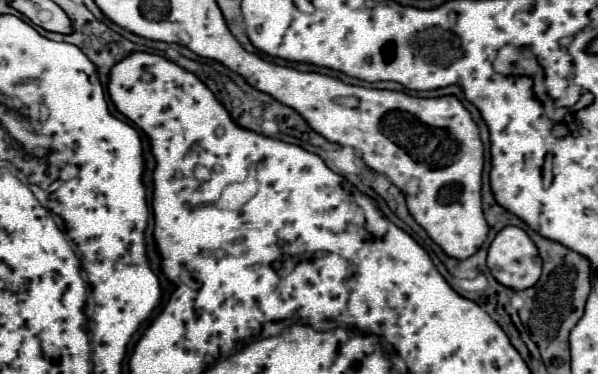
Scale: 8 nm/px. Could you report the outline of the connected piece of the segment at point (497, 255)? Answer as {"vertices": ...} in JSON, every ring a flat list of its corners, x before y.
{"vertices":[[505,227,489,245,487,267,509,289,533,287,541,275,541,259,535,243,519,227]]}

